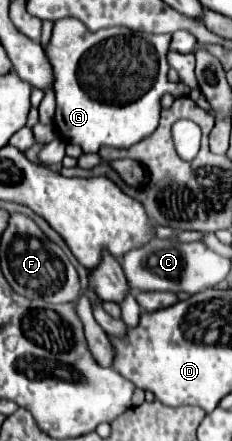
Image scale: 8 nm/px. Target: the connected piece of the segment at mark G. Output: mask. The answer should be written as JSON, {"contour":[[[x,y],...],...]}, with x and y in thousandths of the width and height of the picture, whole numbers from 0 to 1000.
{"contour":[[[332,41],[237,45],[194,118],[237,159],[246,249],[228,277],[272,322],[332,327],[358,345],[418,345],[444,331],[565,336],[651,308],[685,286],[694,218],[728,209],[754,218],[815,213],[797,190],[720,177],[728,91],[728,77],[642,91],[642,77],[522,59],[384,73]]]}

